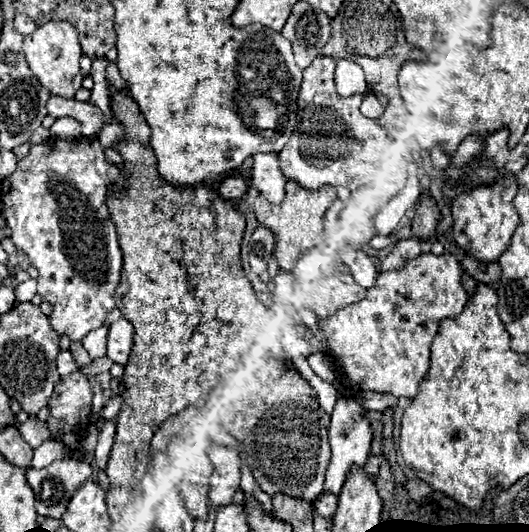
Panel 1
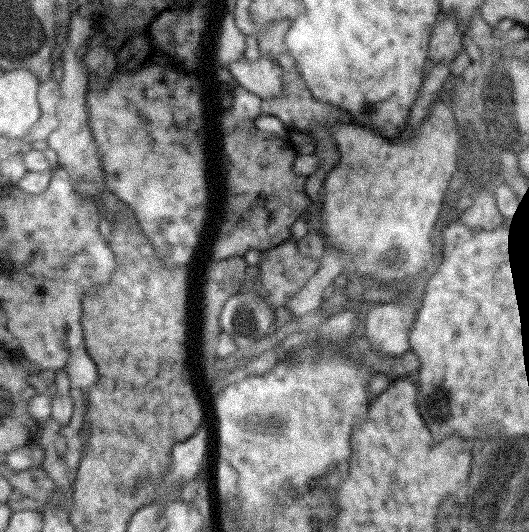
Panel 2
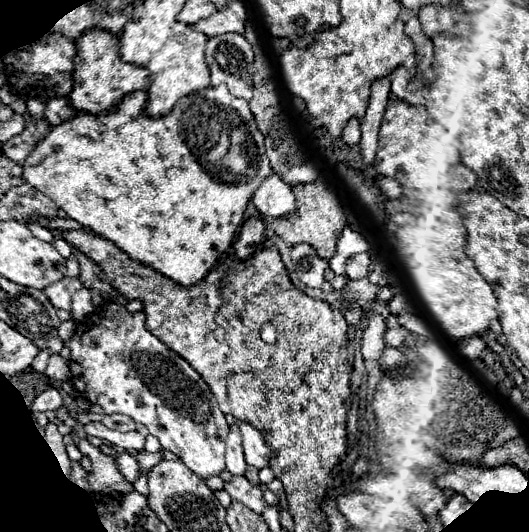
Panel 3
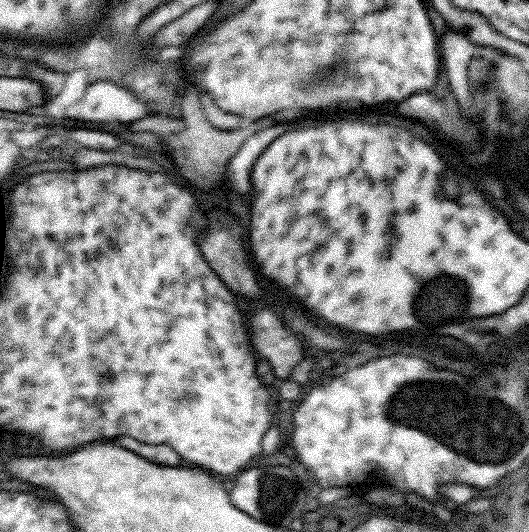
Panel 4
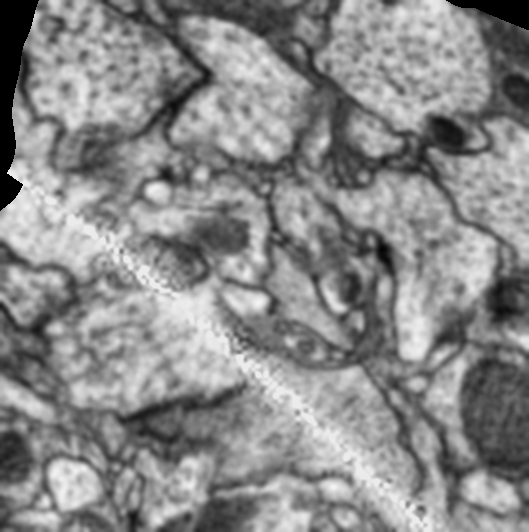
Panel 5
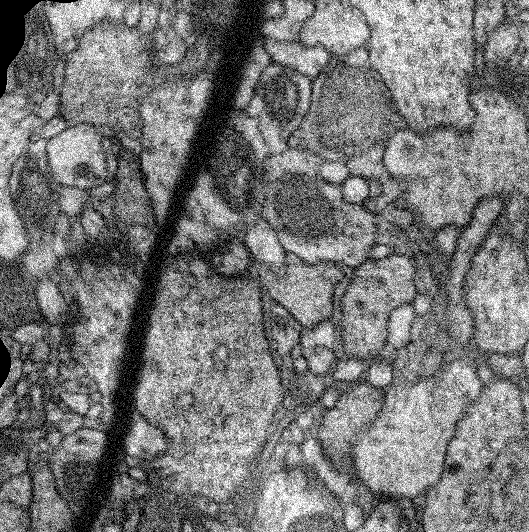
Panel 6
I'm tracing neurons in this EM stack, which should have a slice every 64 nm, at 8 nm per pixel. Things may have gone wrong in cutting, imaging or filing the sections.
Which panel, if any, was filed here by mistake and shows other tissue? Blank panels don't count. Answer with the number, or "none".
4

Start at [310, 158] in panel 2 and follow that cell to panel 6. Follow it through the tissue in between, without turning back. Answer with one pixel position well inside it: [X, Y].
[355, 189]

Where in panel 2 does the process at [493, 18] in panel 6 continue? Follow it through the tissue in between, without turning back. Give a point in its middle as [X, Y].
[447, 41]

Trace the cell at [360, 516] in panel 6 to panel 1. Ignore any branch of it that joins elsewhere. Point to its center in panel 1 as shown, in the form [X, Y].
[327, 396]

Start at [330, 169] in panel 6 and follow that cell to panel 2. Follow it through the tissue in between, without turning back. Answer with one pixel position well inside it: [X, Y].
[269, 124]

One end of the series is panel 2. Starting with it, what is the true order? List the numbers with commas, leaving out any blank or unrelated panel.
2, 5, 1, 3, 6

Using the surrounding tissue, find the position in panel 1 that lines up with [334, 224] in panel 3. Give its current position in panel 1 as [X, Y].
[304, 238]

